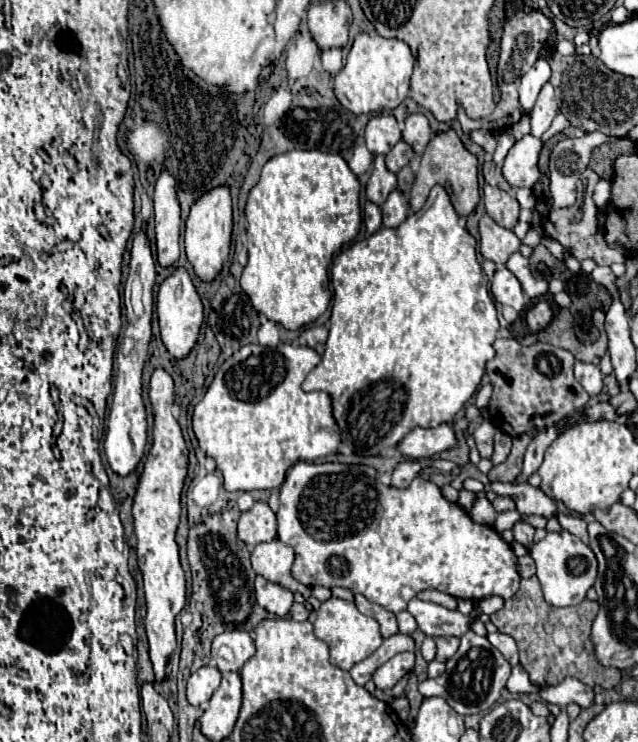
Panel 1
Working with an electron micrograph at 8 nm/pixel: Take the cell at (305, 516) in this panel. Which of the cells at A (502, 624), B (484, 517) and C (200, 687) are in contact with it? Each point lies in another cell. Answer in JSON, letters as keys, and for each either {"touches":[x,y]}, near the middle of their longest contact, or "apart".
{"A":{"touches":[515,592]},"B":{"touches":[478,522]},"C":"apart"}

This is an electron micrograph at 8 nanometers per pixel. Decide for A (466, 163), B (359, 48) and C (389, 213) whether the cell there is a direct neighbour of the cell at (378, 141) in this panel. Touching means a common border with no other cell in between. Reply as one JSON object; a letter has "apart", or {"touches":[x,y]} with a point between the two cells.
{"A":"apart","B":{"touches":[380,112]},"C":"apart"}

